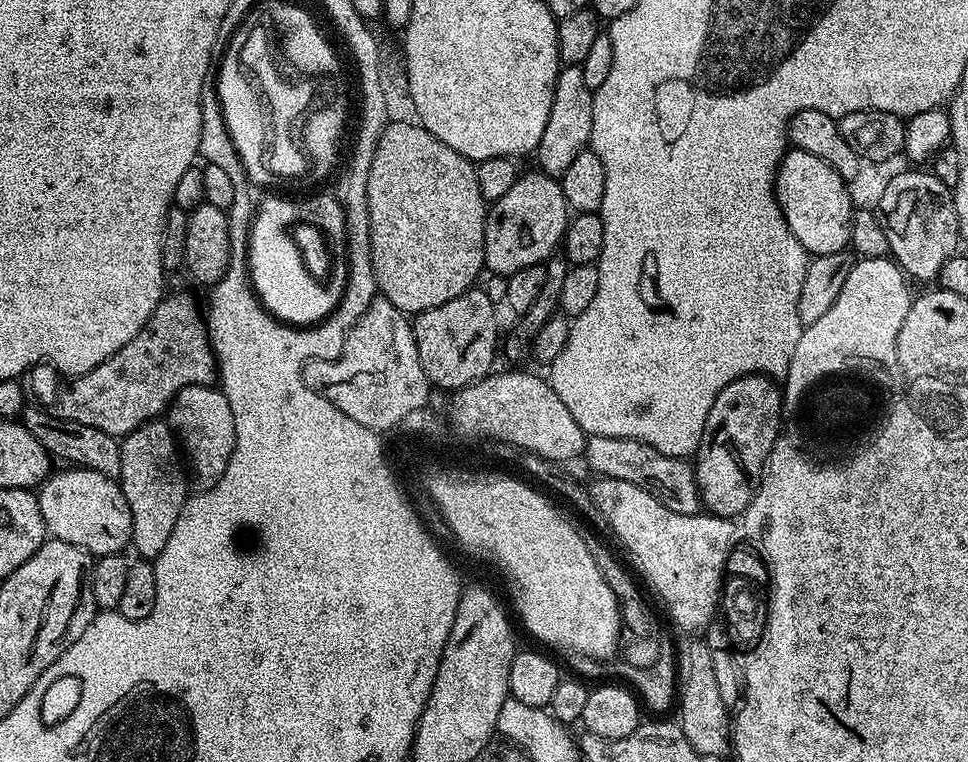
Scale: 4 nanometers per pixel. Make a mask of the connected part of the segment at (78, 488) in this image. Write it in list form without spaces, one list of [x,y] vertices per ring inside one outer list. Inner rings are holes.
[[[72,466],[64,471],[68,472],[53,471],[38,488],[38,499],[47,535],[83,548],[96,558],[123,553],[124,547],[128,548],[132,544],[132,516],[121,485],[113,477],[98,474],[93,468]]]

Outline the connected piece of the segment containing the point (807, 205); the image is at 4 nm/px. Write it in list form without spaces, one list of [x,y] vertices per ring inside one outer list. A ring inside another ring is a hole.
[[[792,148],[784,153],[784,158],[776,169],[776,201],[780,203],[790,230],[794,230],[798,242],[802,242],[804,249],[813,257],[842,252],[849,247],[854,203],[852,204],[848,188],[846,181],[829,164],[822,162],[822,158],[814,158],[814,154],[806,154],[806,150],[801,148]]]

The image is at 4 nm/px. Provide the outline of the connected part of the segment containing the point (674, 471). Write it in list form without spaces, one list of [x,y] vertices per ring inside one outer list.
[[[588,436],[582,460],[596,471],[597,477],[609,476],[646,490],[651,496],[658,498],[658,502],[662,502],[666,510],[691,516],[701,511],[700,491],[696,485],[696,469],[687,459],[662,454],[654,446],[641,440]]]

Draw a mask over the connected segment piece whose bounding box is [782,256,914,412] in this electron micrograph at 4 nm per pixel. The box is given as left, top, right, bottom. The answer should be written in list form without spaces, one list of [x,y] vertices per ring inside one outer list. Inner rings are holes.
[[[865,256],[855,261],[833,305],[822,318],[818,318],[818,322],[807,325],[802,338],[798,338],[798,347],[794,349],[794,358],[790,358],[788,374],[782,380],[783,412],[792,412],[801,388],[808,384],[808,380],[812,380],[812,376],[820,376],[820,372],[828,372],[829,369],[841,368],[843,365],[868,364],[869,361],[871,365],[882,363],[885,367],[899,369],[896,353],[898,330],[902,330],[902,322],[906,322],[906,314],[914,299],[913,293],[908,293],[908,284],[910,280],[904,275],[903,268],[888,256]]]

